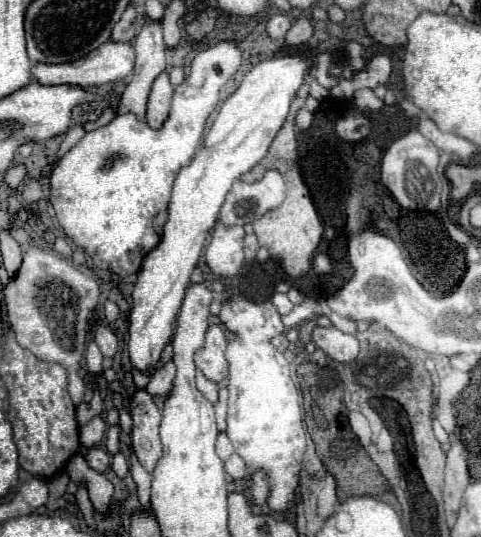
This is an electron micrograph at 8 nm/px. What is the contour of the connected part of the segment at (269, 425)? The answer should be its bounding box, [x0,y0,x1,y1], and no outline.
[219,296,310,512]

